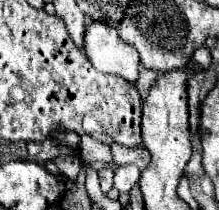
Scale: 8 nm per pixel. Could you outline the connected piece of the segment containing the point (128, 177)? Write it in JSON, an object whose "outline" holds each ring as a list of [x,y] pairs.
{"outline":[[[117,166],[115,168],[115,188],[123,194],[129,192],[141,178],[141,170],[137,166]]]}

